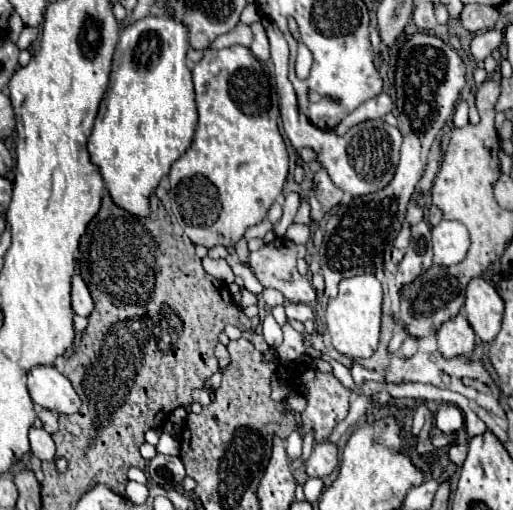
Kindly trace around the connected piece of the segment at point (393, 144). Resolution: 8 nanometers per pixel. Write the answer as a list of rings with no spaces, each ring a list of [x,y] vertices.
[[[262,19],[262,25],[264,25],[266,35],[270,39],[270,53],[272,53],[272,61],[274,61],[274,73],[276,73],[276,87],[278,87],[278,95],[280,95],[280,115],[282,115],[282,125],[284,125],[284,131],[286,131],[290,143],[296,149],[302,149],[302,147],[314,149],[318,155],[318,161],[328,171],[334,185],[350,195],[366,195],[366,193],[374,193],[378,189],[384,189],[390,183],[390,179],[394,177],[394,171],[398,165],[398,153],[400,153],[400,143],[402,143],[402,135],[400,135],[398,127],[392,127],[384,121],[362,121],[360,125],[354,125],[342,137],[338,137],[332,131],[316,129],[306,119],[306,115],[298,109],[296,93],[292,89],[292,83],[288,81],[288,45],[286,45],[286,39],[276,29],[276,25],[270,23],[268,19]]]

